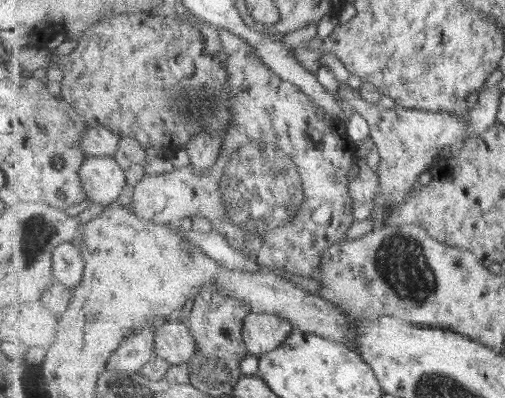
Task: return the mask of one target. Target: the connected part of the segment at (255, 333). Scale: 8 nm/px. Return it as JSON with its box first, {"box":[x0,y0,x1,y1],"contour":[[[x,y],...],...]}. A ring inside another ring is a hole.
{"box":[243,313,294,358],"contour":[[[252,313],[245,318],[243,336],[248,352],[259,358],[261,353],[277,349],[294,329],[287,318]]]}

